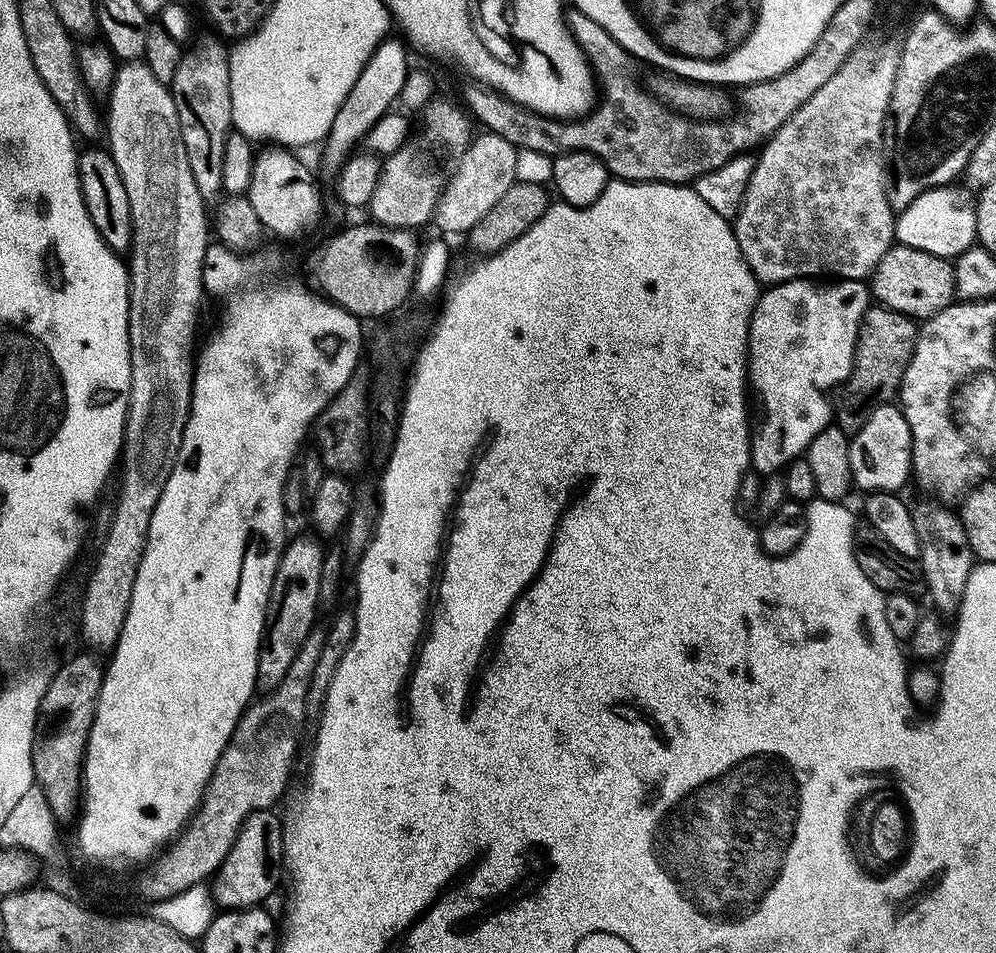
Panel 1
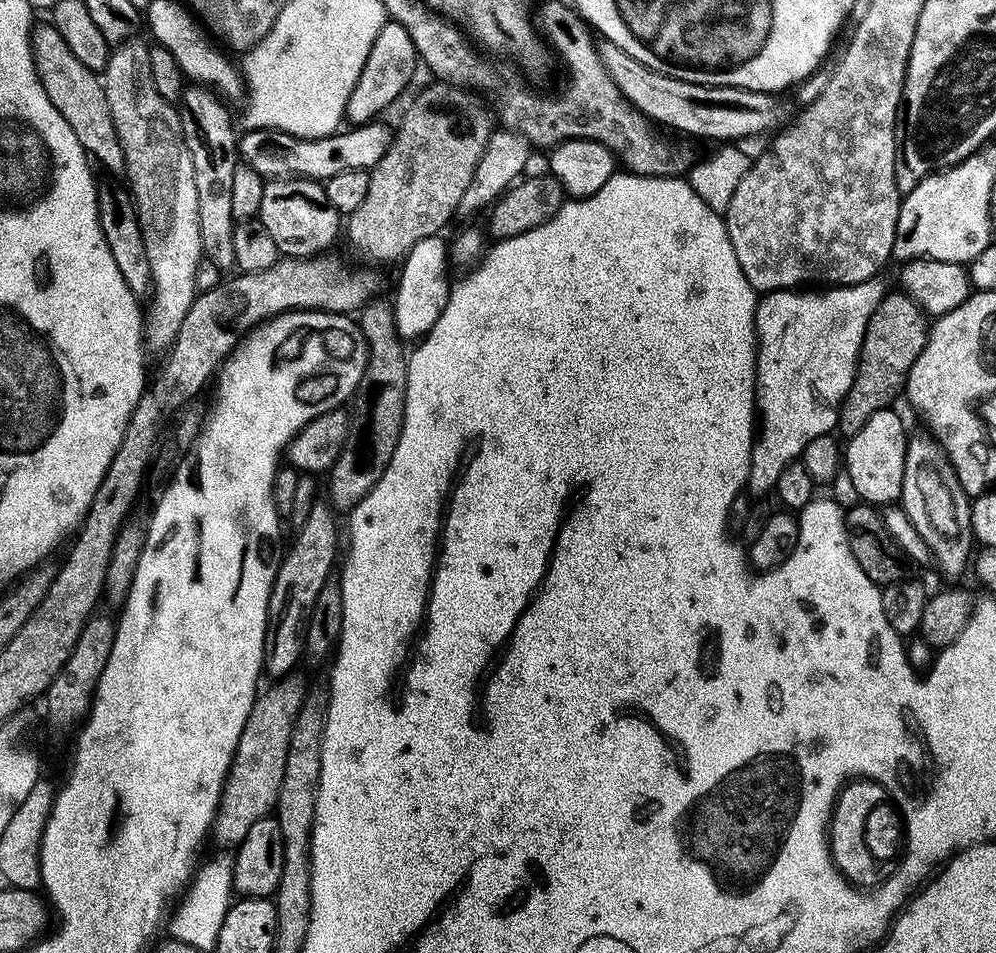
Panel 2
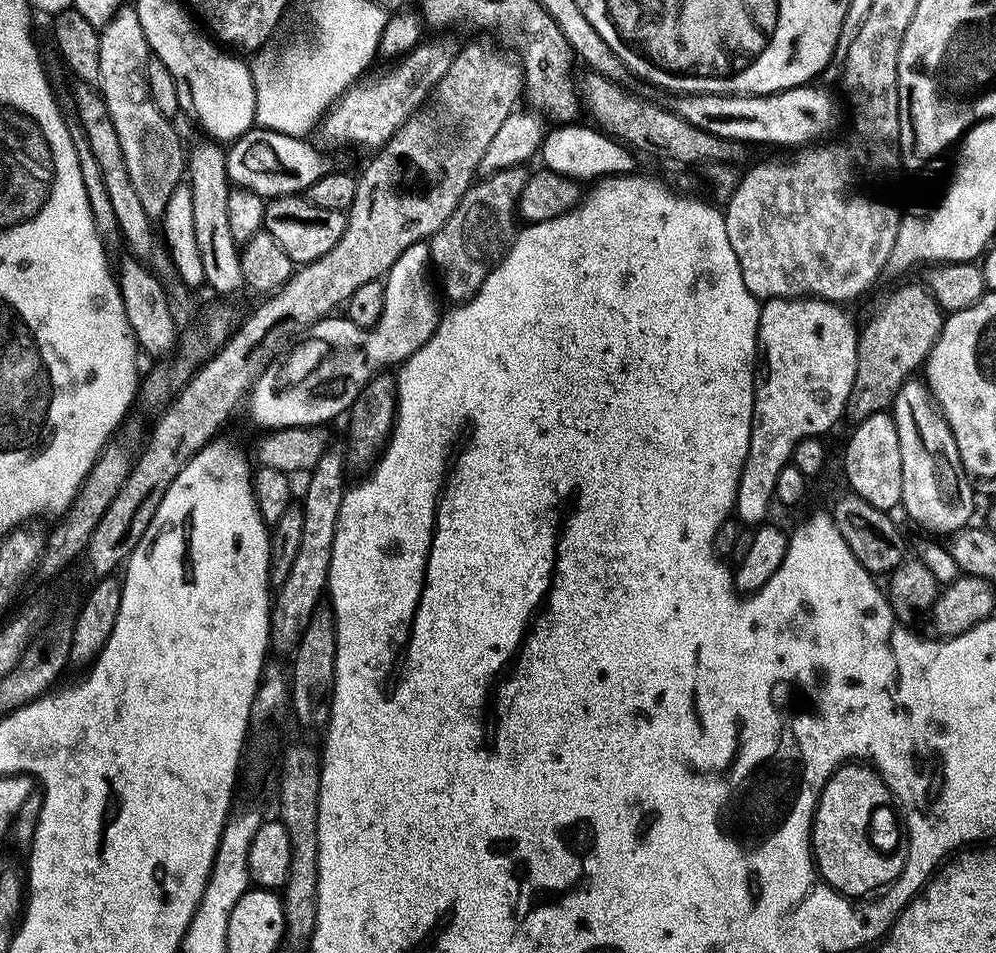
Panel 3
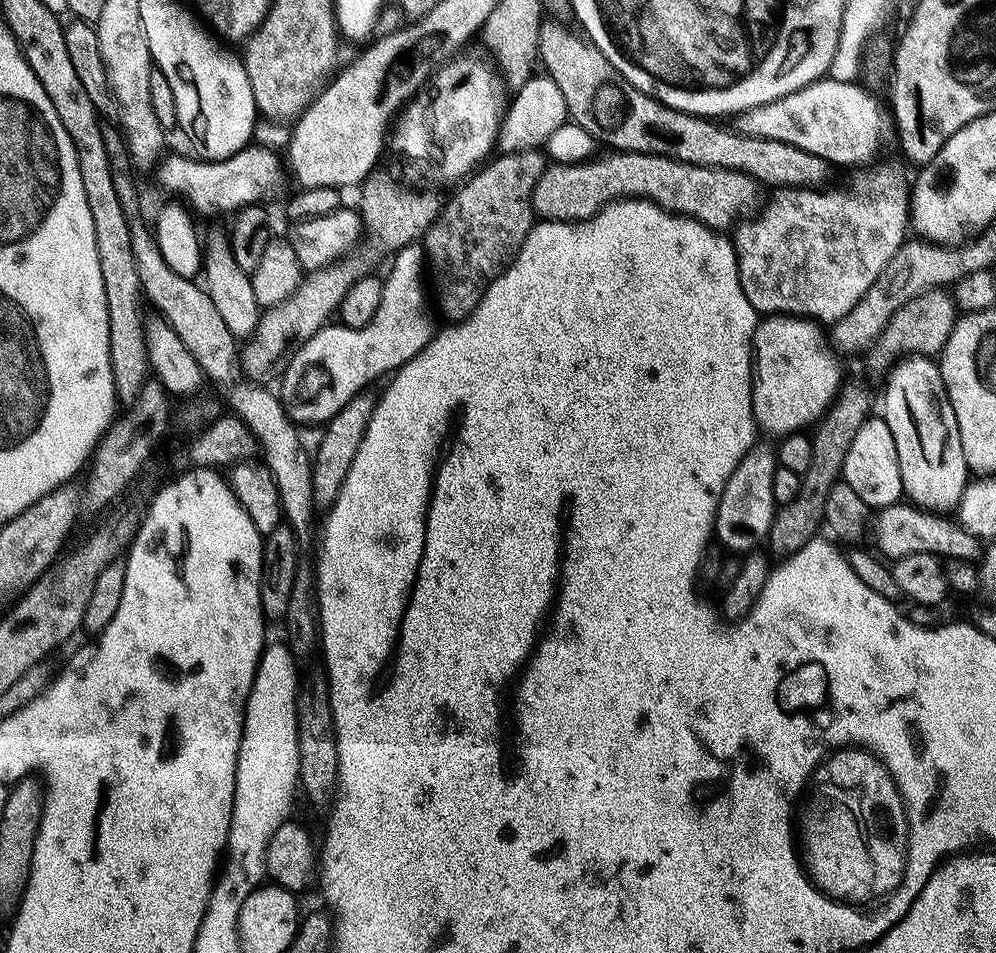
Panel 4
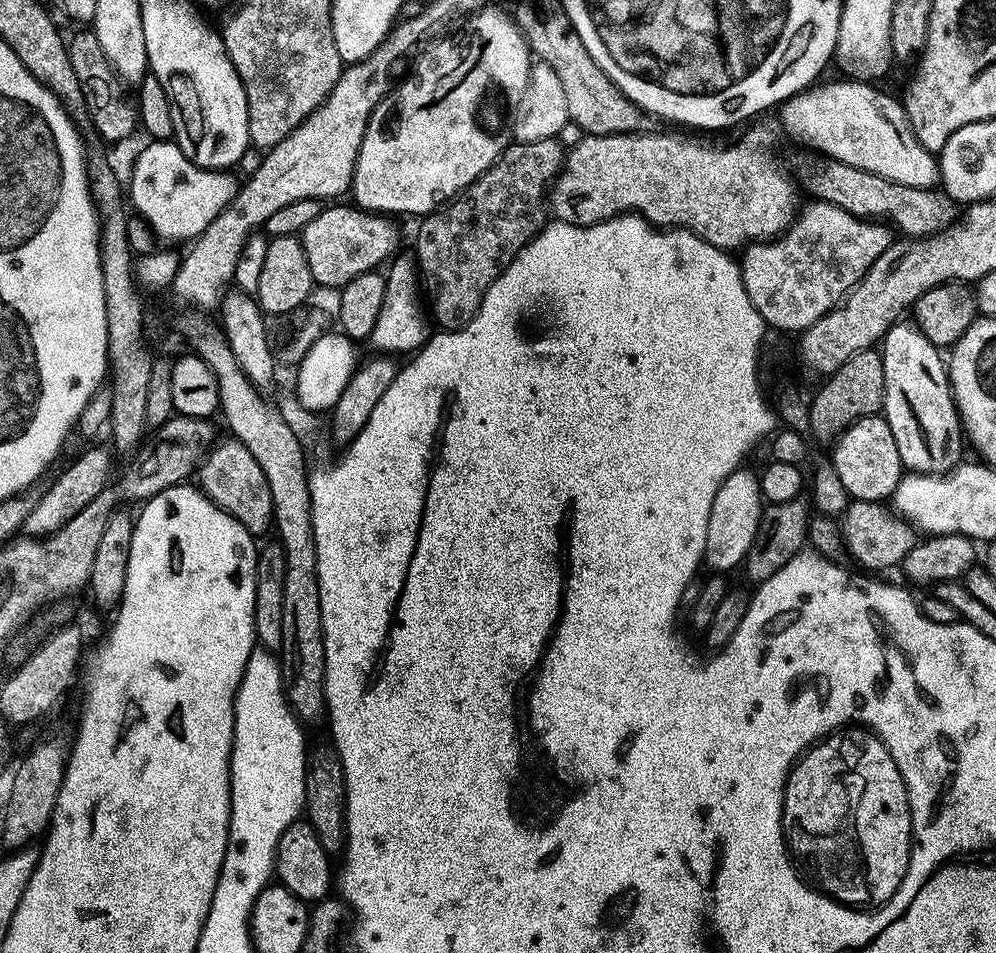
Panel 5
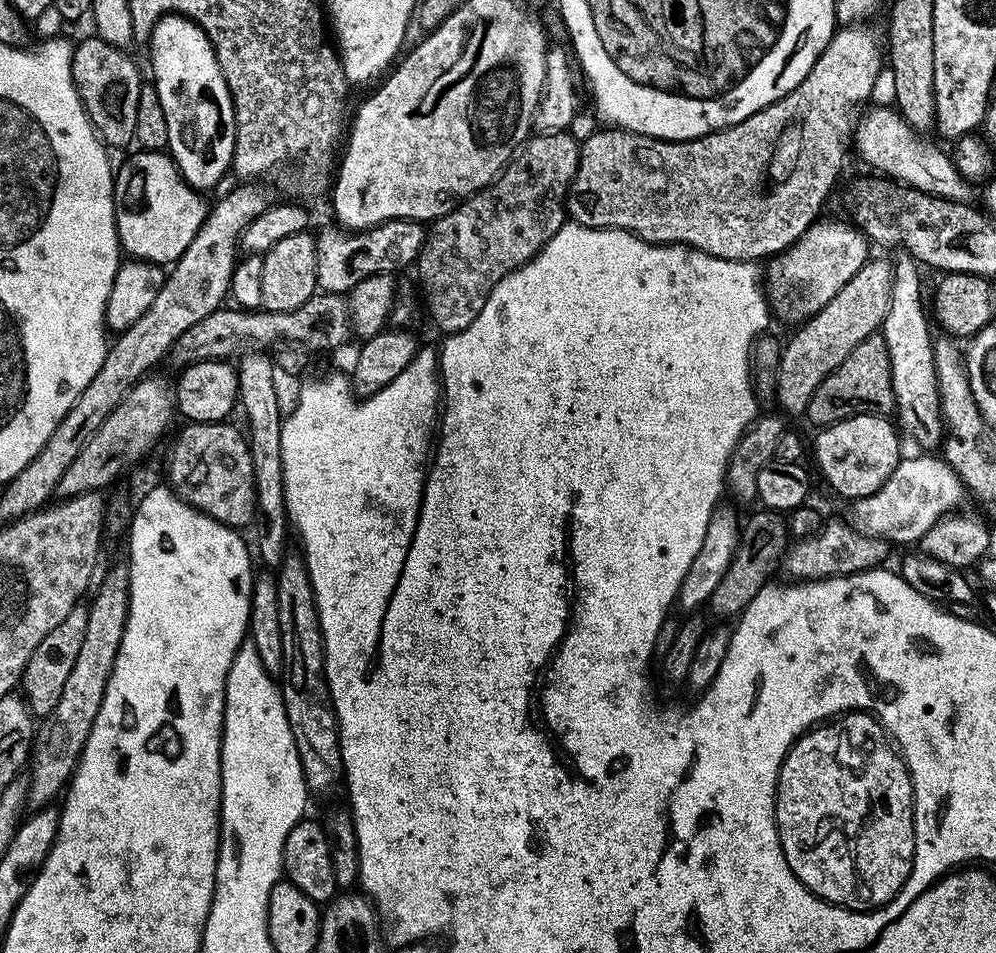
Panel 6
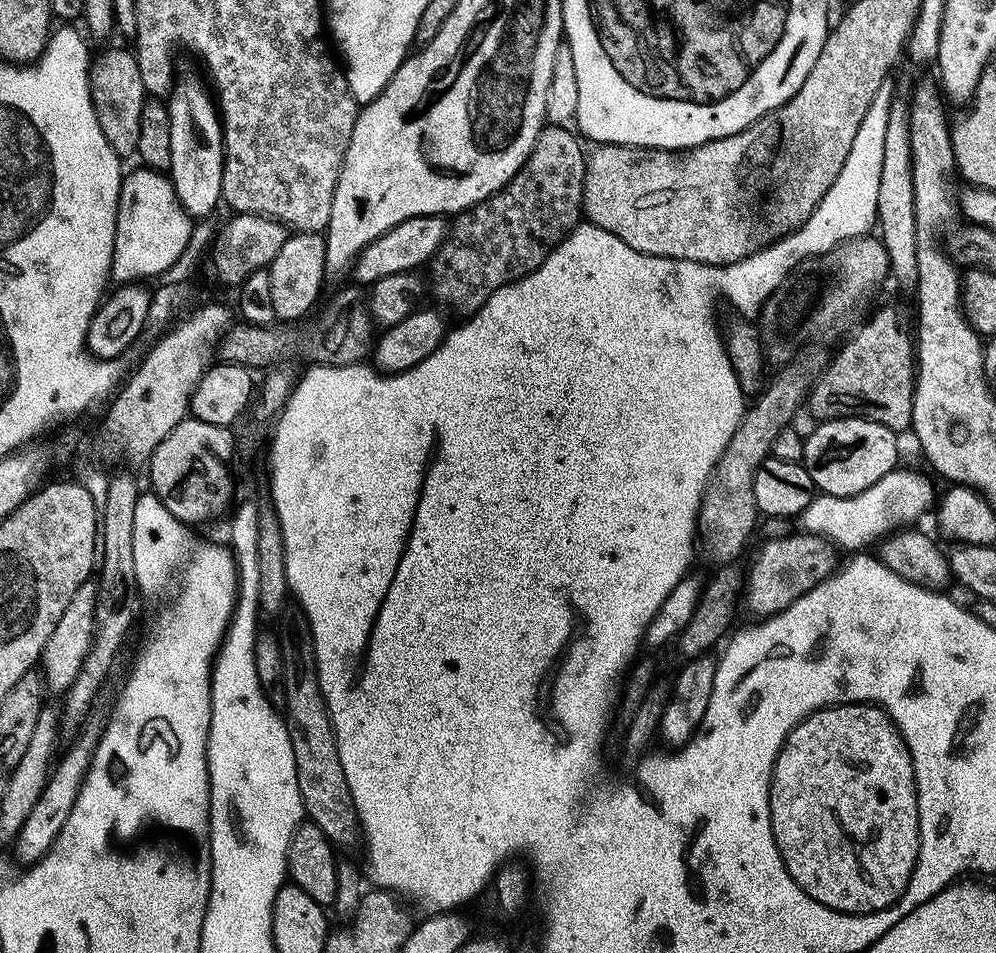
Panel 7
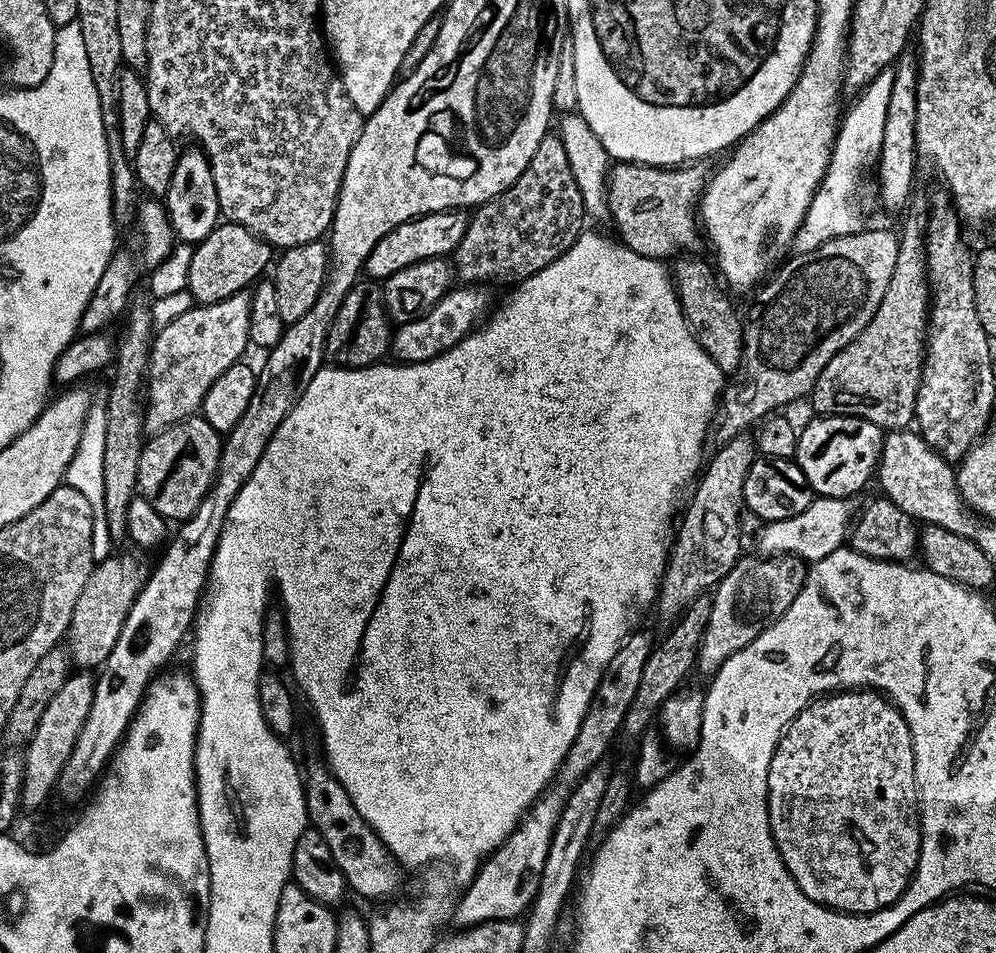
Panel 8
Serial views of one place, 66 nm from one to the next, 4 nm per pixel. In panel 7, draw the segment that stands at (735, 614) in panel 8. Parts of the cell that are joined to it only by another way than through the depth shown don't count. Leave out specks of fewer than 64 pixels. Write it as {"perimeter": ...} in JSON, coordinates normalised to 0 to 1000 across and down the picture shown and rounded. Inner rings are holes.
{"perimeter":[[[800,559],[771,568],[764,575],[754,598],[750,599],[745,636],[759,648],[770,648],[787,642],[802,626],[830,609],[842,595],[842,580],[838,572],[815,559]]]}

